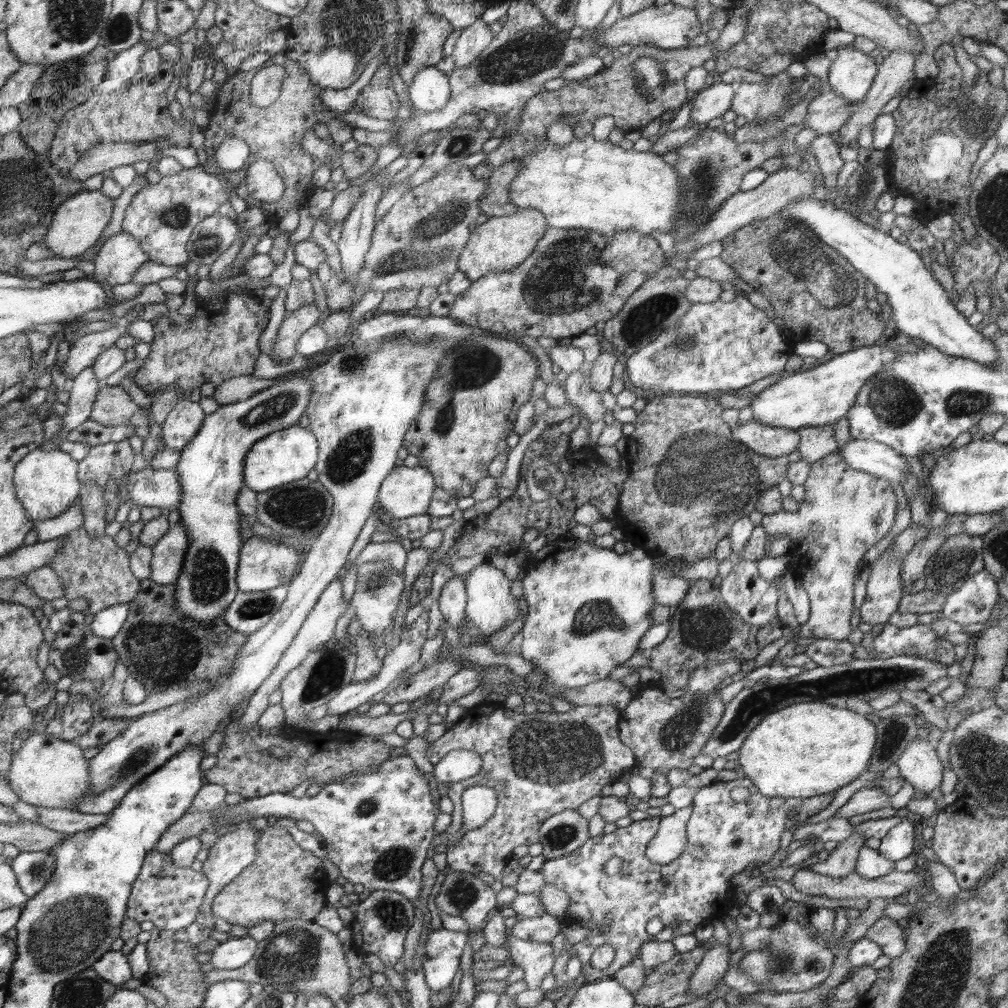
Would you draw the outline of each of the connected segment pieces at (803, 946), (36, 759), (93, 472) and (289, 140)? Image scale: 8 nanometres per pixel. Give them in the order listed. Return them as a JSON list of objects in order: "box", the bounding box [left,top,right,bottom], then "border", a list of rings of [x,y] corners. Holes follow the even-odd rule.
[{"box":[739,916,835,993],"border":[[[783,916],[783,919],[772,927],[770,943],[766,947],[746,953],[739,966],[758,984],[770,986],[770,990],[778,993],[804,992],[820,986],[828,978],[832,960],[835,960],[832,952],[832,948],[824,946],[822,934],[812,934],[808,928],[796,922],[796,918]]]},{"box":[9,733,91,810],"border":[[[37,733],[23,740],[22,748],[13,754],[12,758],[9,773],[12,789],[26,804],[32,804],[38,808],[69,810],[69,808],[75,808],[76,803],[84,799],[84,795],[88,795],[89,786],[91,786],[89,762],[84,758],[83,750],[74,742],[61,740],[50,733]]]},{"box":[79,441,134,488],"border":[[[129,441],[108,442],[93,446],[86,458],[79,461],[79,478],[82,483],[95,482],[104,488],[108,480],[120,482],[132,469],[134,449]]]},{"box":[203,59,350,222],"border":[[[288,59],[286,66],[288,73],[284,77],[283,90],[280,96],[272,105],[264,108],[253,105],[249,100],[248,92],[248,80],[252,80],[252,76],[261,69],[261,66],[229,75],[219,85],[215,104],[209,113],[208,129],[203,132],[205,134],[203,148],[207,152],[208,158],[203,167],[208,172],[214,170],[215,147],[218,147],[228,137],[244,139],[248,143],[248,146],[250,146],[250,164],[260,159],[268,160],[268,162],[274,164],[274,168],[278,170],[280,178],[284,180],[286,185],[286,191],[280,200],[272,204],[260,203],[248,194],[240,192],[242,199],[248,202],[250,211],[259,208],[272,222],[279,222],[292,208],[299,208],[304,211],[307,198],[300,201],[298,200],[298,194],[301,194],[303,186],[310,185],[311,190],[315,187],[311,183],[312,174],[314,174],[314,170],[320,168],[320,162],[318,162],[318,158],[303,149],[301,142],[304,140],[304,136],[308,136],[308,132],[312,132],[312,128],[320,128],[320,124],[328,124],[328,120],[324,120],[324,116],[321,116],[323,112],[339,120],[342,120],[343,116],[350,112],[336,112],[329,108],[325,109],[325,88],[322,88],[319,84],[314,84],[311,76],[306,74],[304,70],[299,69],[296,60]],[[292,145],[296,145],[296,150],[292,148]],[[296,151],[298,151],[298,154],[296,154]]]}]

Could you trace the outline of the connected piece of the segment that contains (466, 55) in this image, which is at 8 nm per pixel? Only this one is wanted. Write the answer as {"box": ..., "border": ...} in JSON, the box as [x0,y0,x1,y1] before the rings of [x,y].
{"box":[452,22,495,68],"border":[[[483,22],[470,25],[462,31],[456,41],[452,56],[454,56],[454,68],[468,66],[473,63],[492,42],[495,34],[490,25]]]}

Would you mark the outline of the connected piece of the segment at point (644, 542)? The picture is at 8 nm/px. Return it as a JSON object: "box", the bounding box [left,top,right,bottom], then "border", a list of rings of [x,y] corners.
{"box":[614,394,790,563],"border":[[[659,394],[648,400],[645,408],[637,414],[636,422],[634,422],[635,430],[627,437],[624,453],[629,468],[628,479],[624,482],[622,491],[620,491],[618,511],[614,516],[616,524],[618,524],[617,528],[620,528],[624,533],[625,541],[631,540],[636,547],[647,549],[648,553],[658,558],[667,555],[671,558],[684,558],[686,562],[692,563],[704,558],[714,557],[716,556],[716,548],[720,546],[720,541],[731,535],[732,527],[736,524],[736,521],[750,515],[755,510],[760,495],[764,494],[764,491],[768,491],[768,488],[776,487],[787,477],[787,470],[790,466],[787,458],[766,458],[752,449],[744,450],[744,446],[734,446],[732,442],[728,442],[728,436],[732,436],[732,434],[728,432],[728,424],[722,422],[720,412],[722,412],[720,403],[707,395]]]}

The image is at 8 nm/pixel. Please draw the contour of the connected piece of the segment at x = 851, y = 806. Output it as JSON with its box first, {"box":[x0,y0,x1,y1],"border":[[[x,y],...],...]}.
{"box":[834,787,890,819],"border":[[[862,787],[840,808],[834,815],[850,819],[855,815],[862,815],[871,811],[890,807],[890,795],[884,793],[880,787]]]}

